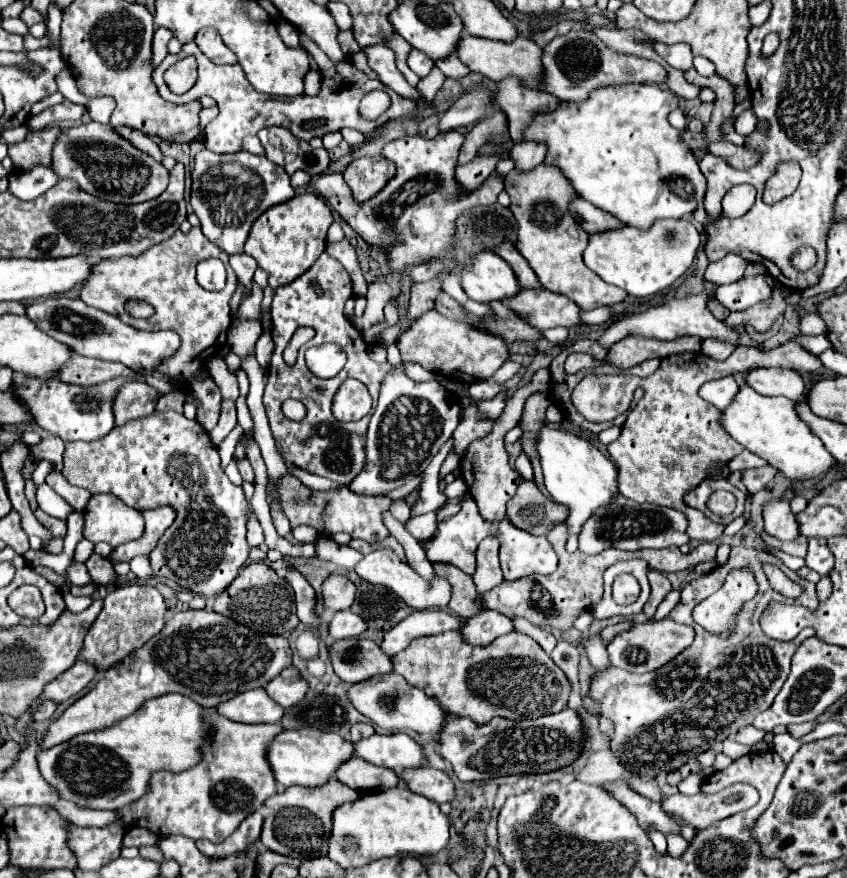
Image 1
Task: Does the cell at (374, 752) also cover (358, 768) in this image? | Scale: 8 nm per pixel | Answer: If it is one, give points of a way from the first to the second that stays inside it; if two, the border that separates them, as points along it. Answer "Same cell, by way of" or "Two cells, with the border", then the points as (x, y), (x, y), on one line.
Two cells, with the border (355, 756), (361, 757), (362, 759), (368, 761), (368, 763), (373, 763), (378, 767), (387, 767), (388, 769), (393, 769), (398, 773)

